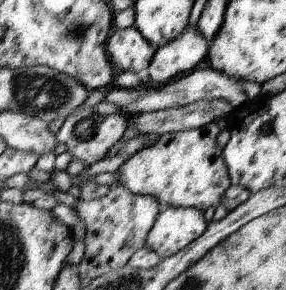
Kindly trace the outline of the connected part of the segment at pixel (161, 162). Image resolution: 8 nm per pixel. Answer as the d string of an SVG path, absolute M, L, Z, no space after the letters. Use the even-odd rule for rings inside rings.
M213 121L196 129L165 133L152 147L141 149L131 155L129 160L117 170L120 174L117 183L125 185L131 193L136 195L155 197L161 208L193 207L203 212L213 206L217 208L224 202L224 196L233 184L228 163L224 159L223 148L218 143L220 132L217 122Z

